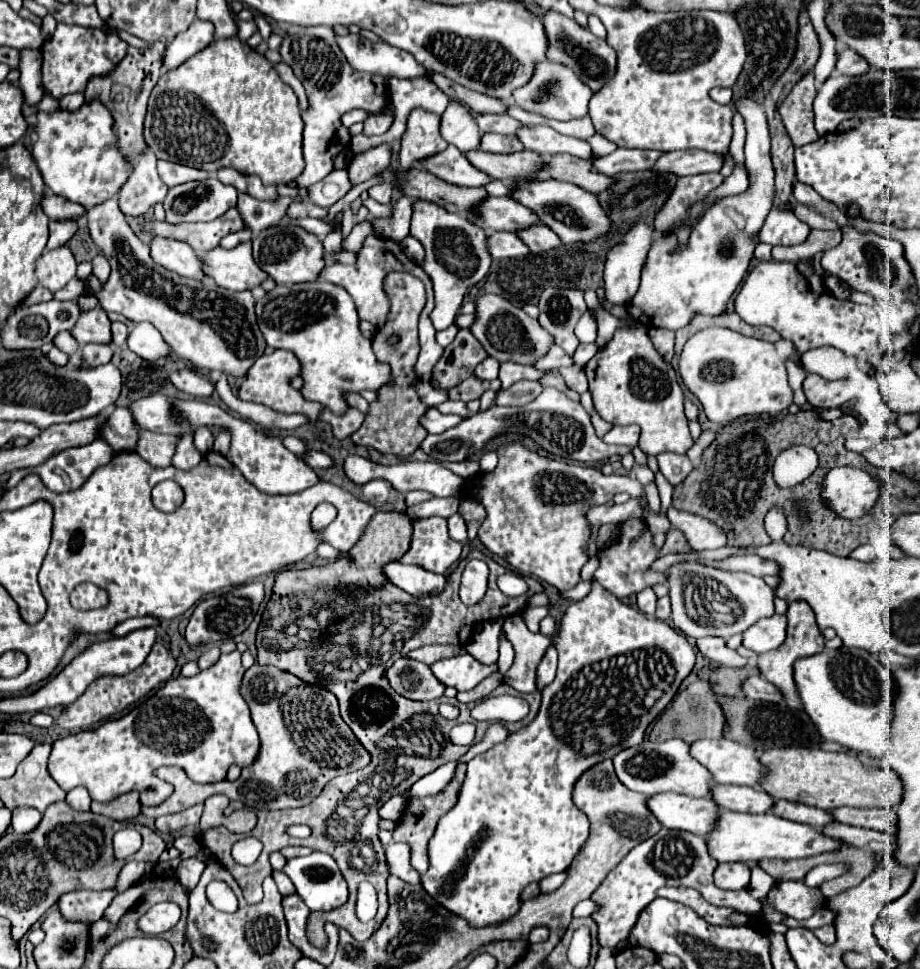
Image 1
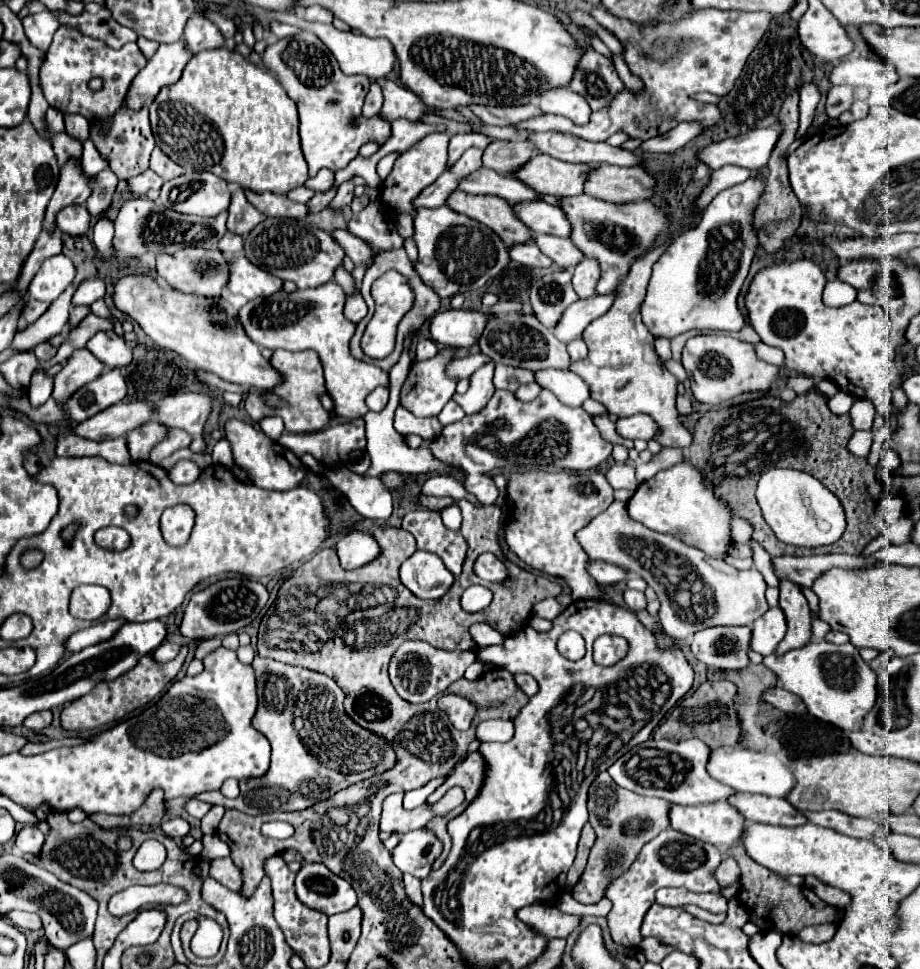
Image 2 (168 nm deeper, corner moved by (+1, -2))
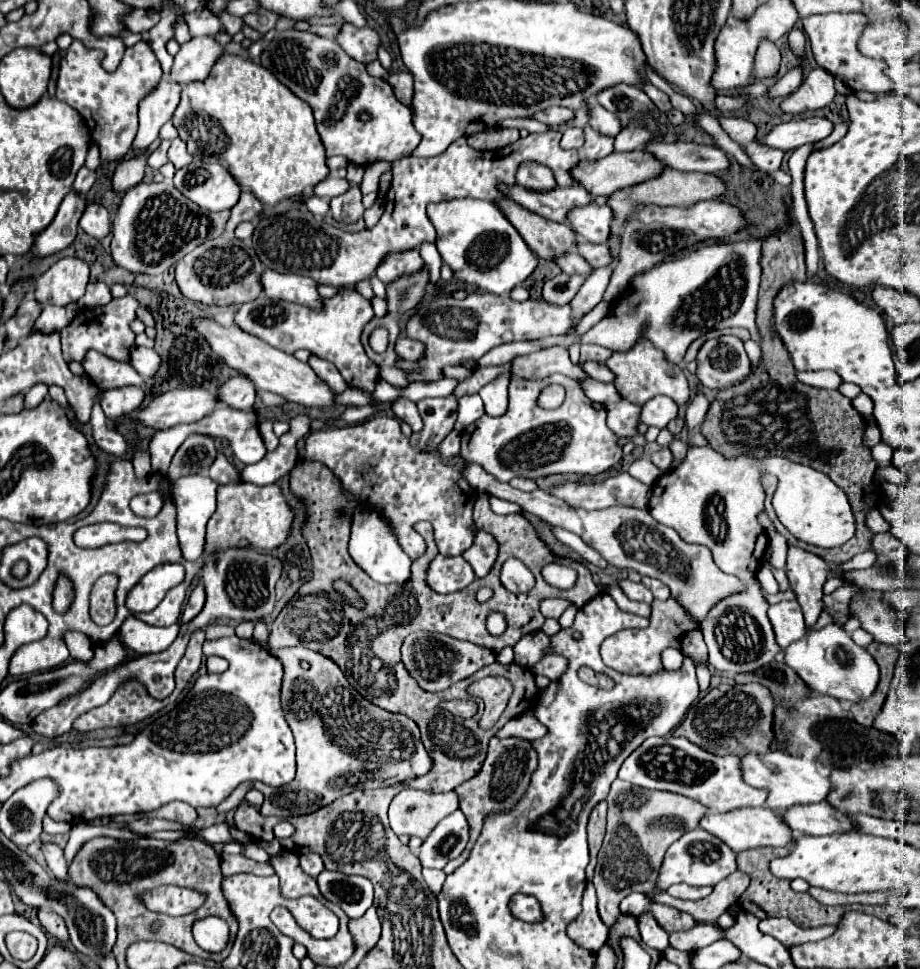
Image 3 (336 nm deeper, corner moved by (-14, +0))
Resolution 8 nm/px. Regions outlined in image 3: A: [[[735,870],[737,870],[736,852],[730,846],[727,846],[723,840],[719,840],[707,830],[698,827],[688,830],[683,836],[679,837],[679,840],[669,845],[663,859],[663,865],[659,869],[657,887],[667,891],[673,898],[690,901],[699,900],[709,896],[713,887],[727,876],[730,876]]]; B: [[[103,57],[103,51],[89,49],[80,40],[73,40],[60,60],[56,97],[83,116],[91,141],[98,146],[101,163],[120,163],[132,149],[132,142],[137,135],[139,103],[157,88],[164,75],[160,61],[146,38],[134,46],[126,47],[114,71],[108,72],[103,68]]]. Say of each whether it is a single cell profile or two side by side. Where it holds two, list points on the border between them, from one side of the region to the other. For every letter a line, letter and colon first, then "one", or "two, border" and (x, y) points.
A: two, border (712, 887), (710, 885), (695, 886), (678, 882), (673, 883), (665, 890)
B: one

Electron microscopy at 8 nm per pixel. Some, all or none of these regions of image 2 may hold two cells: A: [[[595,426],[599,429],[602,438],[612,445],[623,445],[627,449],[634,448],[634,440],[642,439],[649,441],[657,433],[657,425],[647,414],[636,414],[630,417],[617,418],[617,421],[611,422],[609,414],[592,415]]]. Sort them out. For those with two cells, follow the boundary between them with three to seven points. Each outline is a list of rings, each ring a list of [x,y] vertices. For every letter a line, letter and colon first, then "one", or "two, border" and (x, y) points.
A: two, border (615, 423), (614, 426), (617, 433), (622, 437), (633, 440)

